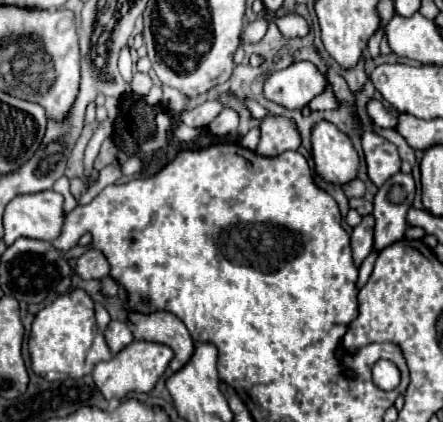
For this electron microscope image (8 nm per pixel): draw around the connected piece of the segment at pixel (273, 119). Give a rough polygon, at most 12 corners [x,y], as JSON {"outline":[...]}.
{"outline":[[250,98],[244,104],[260,120],[260,156],[274,158],[300,148],[294,120],[274,116]]}

